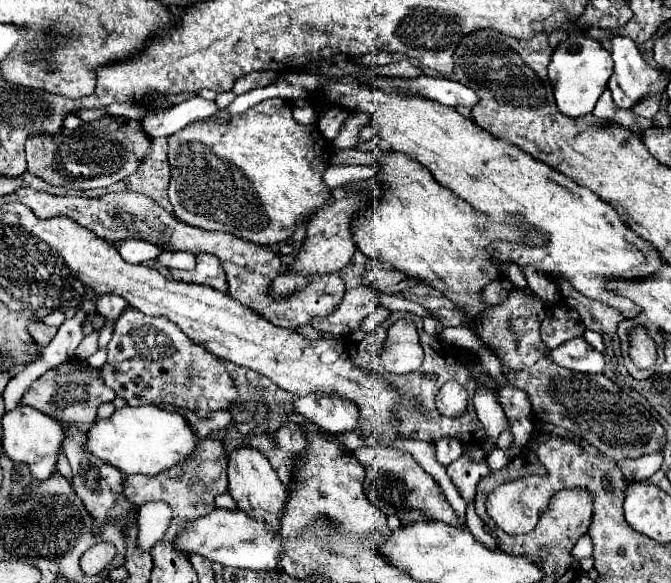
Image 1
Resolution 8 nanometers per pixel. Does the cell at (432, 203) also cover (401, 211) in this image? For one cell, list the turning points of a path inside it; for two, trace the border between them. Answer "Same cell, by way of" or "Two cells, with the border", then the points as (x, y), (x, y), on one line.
Same cell, by way of (417, 208)

